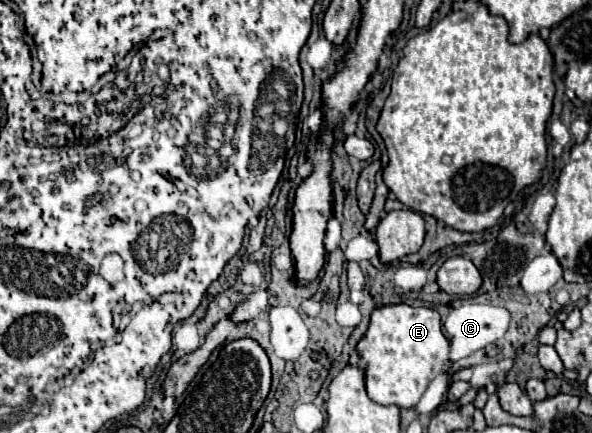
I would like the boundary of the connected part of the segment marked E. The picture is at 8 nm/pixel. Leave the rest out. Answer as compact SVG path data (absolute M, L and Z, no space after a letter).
M406 303L382 305L374 309L370 325L356 345L366 363L366 393L380 405L412 409L424 395L428 383L436 379L448 361L448 339L442 335L440 315L434 309L414 309Z

